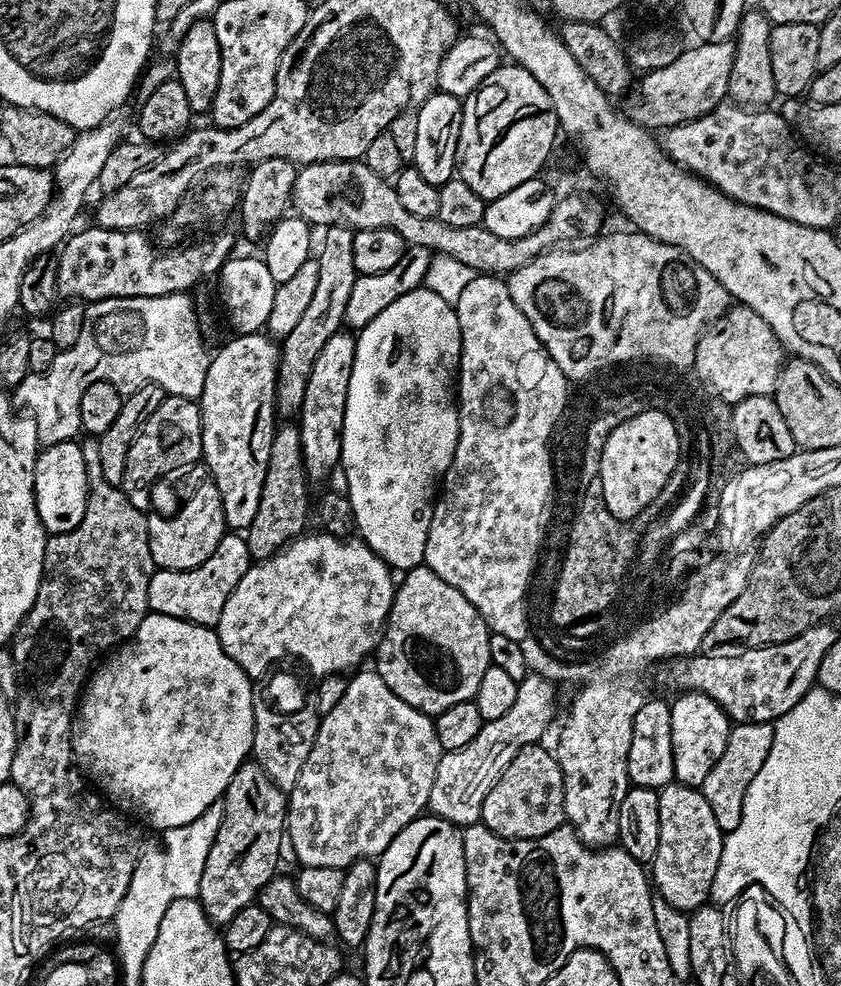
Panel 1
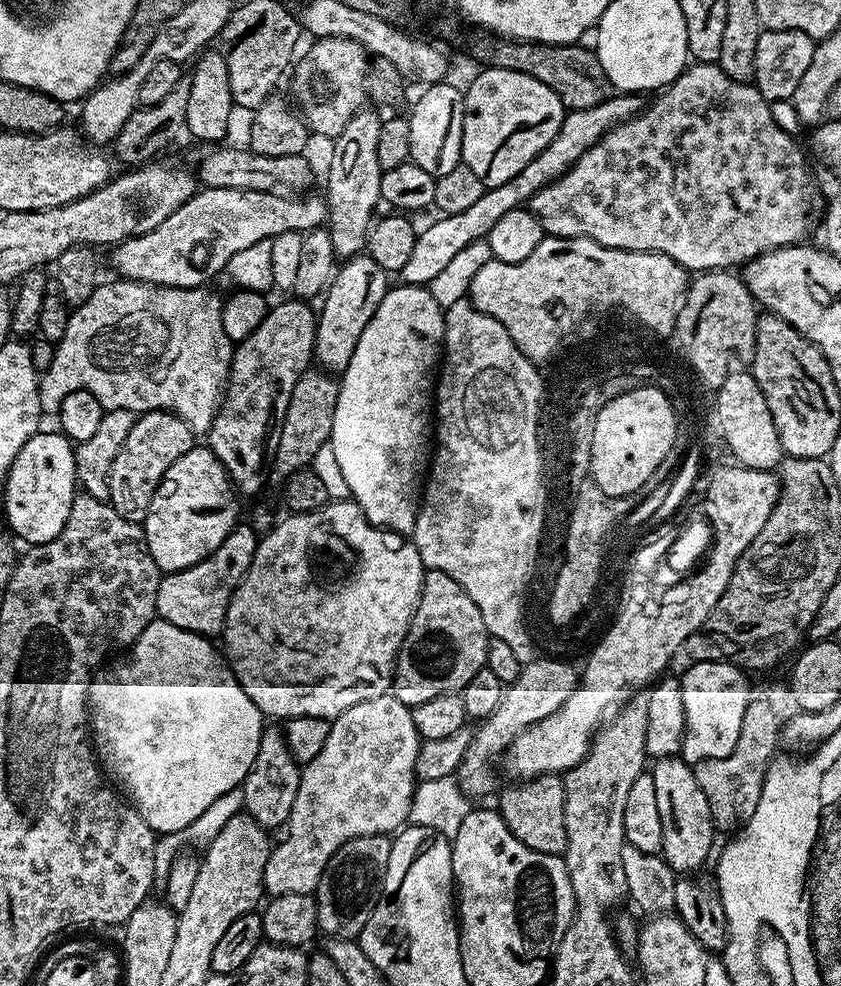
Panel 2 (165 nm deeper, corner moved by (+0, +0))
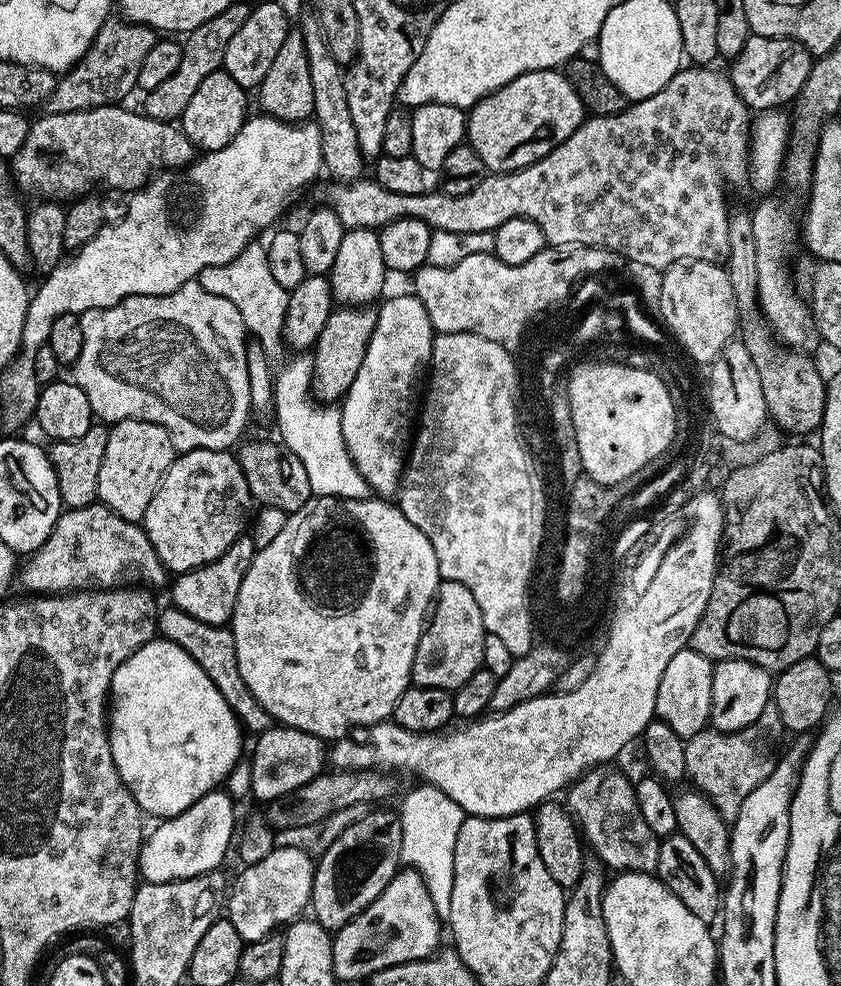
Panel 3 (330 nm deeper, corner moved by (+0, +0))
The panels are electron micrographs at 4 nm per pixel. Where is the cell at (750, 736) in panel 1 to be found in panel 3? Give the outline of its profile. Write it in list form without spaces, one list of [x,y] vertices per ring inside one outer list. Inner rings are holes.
[[[774,702],[768,703],[766,710],[750,726],[746,726],[737,732],[718,732],[705,730],[694,734],[684,742],[686,750],[687,779],[692,780],[691,787],[701,792],[703,796],[714,805],[724,816],[724,819],[731,822],[736,819],[738,810],[742,810],[742,802],[750,795],[750,790],[755,790],[770,778],[770,774],[776,769],[776,761],[782,755],[782,743],[780,739],[786,736],[786,729],[782,718],[778,714],[778,706]]]

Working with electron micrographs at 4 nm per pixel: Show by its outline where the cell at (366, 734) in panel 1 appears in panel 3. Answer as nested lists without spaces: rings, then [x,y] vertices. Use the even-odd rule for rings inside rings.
[[[277,846],[262,858],[262,862],[254,862],[239,870],[240,877],[231,881],[226,897],[226,918],[245,944],[271,936],[305,915],[312,898],[316,866],[313,857],[308,857],[302,849]]]

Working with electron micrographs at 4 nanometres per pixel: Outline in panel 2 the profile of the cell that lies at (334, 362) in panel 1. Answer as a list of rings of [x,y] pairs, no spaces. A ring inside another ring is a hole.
[[[366,254],[354,256],[336,269],[336,276],[328,291],[323,293],[324,305],[318,308],[316,317],[316,346],[314,360],[323,371],[329,374],[342,374],[354,358],[354,346],[358,346],[358,338],[362,338],[362,330],[374,318],[374,310],[382,302],[382,298],[390,287],[390,276]]]

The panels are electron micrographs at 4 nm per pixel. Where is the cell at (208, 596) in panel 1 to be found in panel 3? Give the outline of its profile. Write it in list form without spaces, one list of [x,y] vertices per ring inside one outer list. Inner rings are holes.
[[[241,534],[226,550],[226,554],[222,554],[214,562],[179,573],[170,584],[171,603],[178,610],[190,614],[190,618],[198,618],[198,622],[227,625],[238,602],[238,590],[242,590],[242,578],[246,578],[246,570],[256,557],[257,547],[257,541],[252,541],[248,534]]]

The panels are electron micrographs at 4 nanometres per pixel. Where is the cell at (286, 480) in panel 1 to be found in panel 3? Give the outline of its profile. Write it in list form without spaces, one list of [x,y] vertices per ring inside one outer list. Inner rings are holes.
[[[336,306],[322,326],[316,343],[311,349],[312,390],[321,401],[340,402],[348,395],[358,370],[362,370],[370,338],[374,338],[374,326],[378,326],[378,311],[372,306]]]

